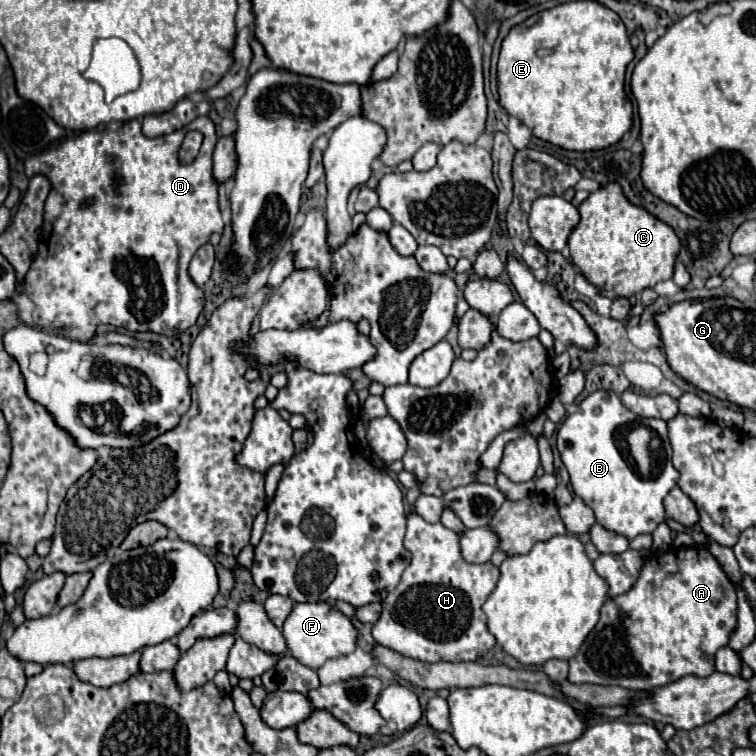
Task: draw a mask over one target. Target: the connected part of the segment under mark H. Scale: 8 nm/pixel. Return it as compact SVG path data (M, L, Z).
M416 512L408 518L404 548L412 554L412 560L408 568L404 570L402 580L396 586L396 590L390 592L386 600L382 600L380 618L372 624L372 636L378 644L388 646L390 650L400 652L402 656L410 656L422 662L478 660L496 644L494 636L488 632L486 614L482 612L482 604L486 602L492 588L496 586L500 572L490 562L466 564L462 560L458 540L460 540L458 534L440 522L430 524L424 518L420 518Z

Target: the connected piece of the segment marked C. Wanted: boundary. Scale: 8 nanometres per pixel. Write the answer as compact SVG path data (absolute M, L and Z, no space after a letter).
M610 182L602 188L598 188L578 206L578 212L580 212L580 222L576 224L576 228L568 236L570 258L580 268L582 276L598 288L600 296L628 298L628 296L638 294L646 288L654 288L662 280L672 278L674 258L680 250L678 236L672 232L672 228L668 228L668 224L660 222L656 216L652 216L644 208L630 204L626 200L626 196L622 194L620 184Z

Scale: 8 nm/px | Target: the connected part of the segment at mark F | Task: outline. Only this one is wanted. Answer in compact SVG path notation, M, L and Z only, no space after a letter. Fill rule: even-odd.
M326 602L316 604L296 604L290 612L288 620L282 626L282 634L286 638L290 654L308 668L320 668L326 660L346 656L356 648L356 628L352 626L350 618L336 612Z

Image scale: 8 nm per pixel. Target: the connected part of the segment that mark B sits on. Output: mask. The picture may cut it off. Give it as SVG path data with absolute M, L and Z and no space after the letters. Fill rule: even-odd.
M600 390L586 396L578 404L578 410L566 416L556 432L558 454L570 474L574 494L594 510L598 524L630 540L638 534L654 532L654 528L664 522L662 500L676 486L680 476L672 464L666 464L656 478L642 478L634 468L628 466L614 436L618 428L636 420L638 416L630 412L614 392Z

